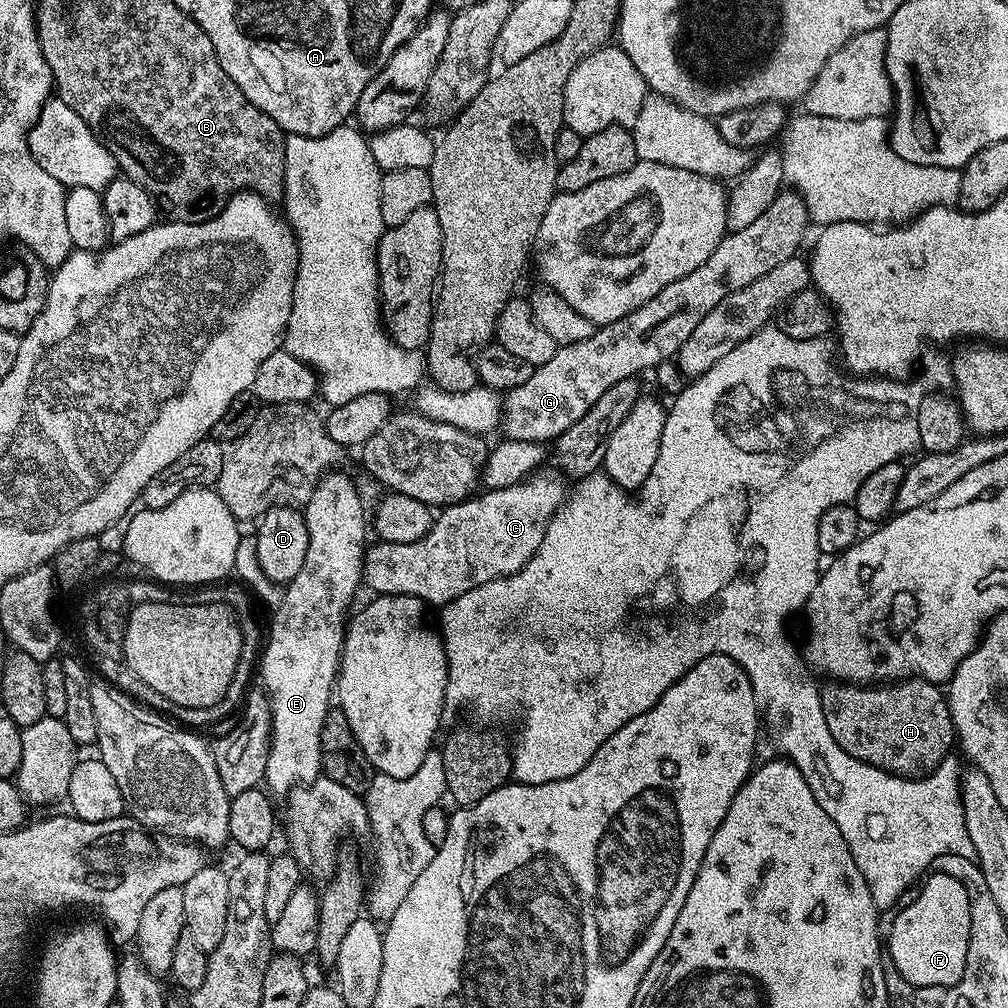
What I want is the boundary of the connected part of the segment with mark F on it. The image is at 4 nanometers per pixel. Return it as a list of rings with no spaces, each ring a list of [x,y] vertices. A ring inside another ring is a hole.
[[[948,870],[940,872],[928,872],[934,876],[940,876],[940,888],[936,888],[936,922],[934,930],[924,940],[924,946],[902,946],[902,950],[894,948],[894,942],[886,942],[887,963],[898,966],[898,982],[902,986],[908,984],[950,984],[962,976],[962,966],[964,966],[964,954],[968,952],[968,942],[972,942],[972,920],[974,920],[974,896],[966,884],[966,880],[950,874]]]

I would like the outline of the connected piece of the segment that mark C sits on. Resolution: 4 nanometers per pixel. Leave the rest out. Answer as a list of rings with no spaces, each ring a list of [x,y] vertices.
[[[535,473],[514,486],[487,489],[482,495],[474,494],[466,500],[443,507],[435,515],[431,530],[417,542],[376,542],[373,548],[371,545],[364,557],[363,583],[369,584],[373,593],[381,596],[418,597],[427,605],[443,606],[475,586],[512,576],[537,552],[549,522],[563,507],[568,494],[561,475],[542,473]]]

